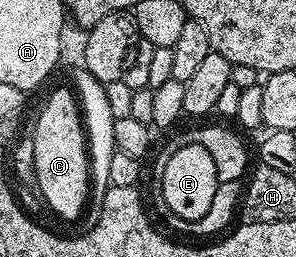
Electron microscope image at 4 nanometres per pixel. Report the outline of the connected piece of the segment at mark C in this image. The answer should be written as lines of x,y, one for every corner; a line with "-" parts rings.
55,90
48,96
30,137
33,140
38,193
43,193
48,208
57,217
71,222
89,202
89,151
85,145
83,115
76,95
67,90

